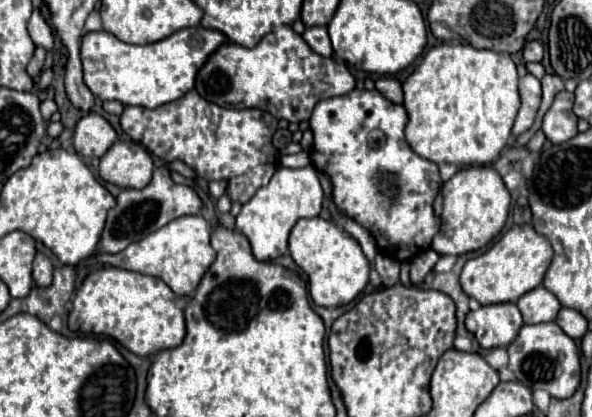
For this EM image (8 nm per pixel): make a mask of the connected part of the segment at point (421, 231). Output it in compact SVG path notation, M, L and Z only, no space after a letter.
M352 90L340 98L318 102L310 118L314 144L310 162L324 172L332 182L332 198L336 208L348 218L362 224L376 240L380 254L398 262L408 262L420 252L428 250L434 234L440 230L440 220L434 216L432 204L440 192L442 178L438 164L420 158L404 140L406 110L400 104L386 100L378 90Z

